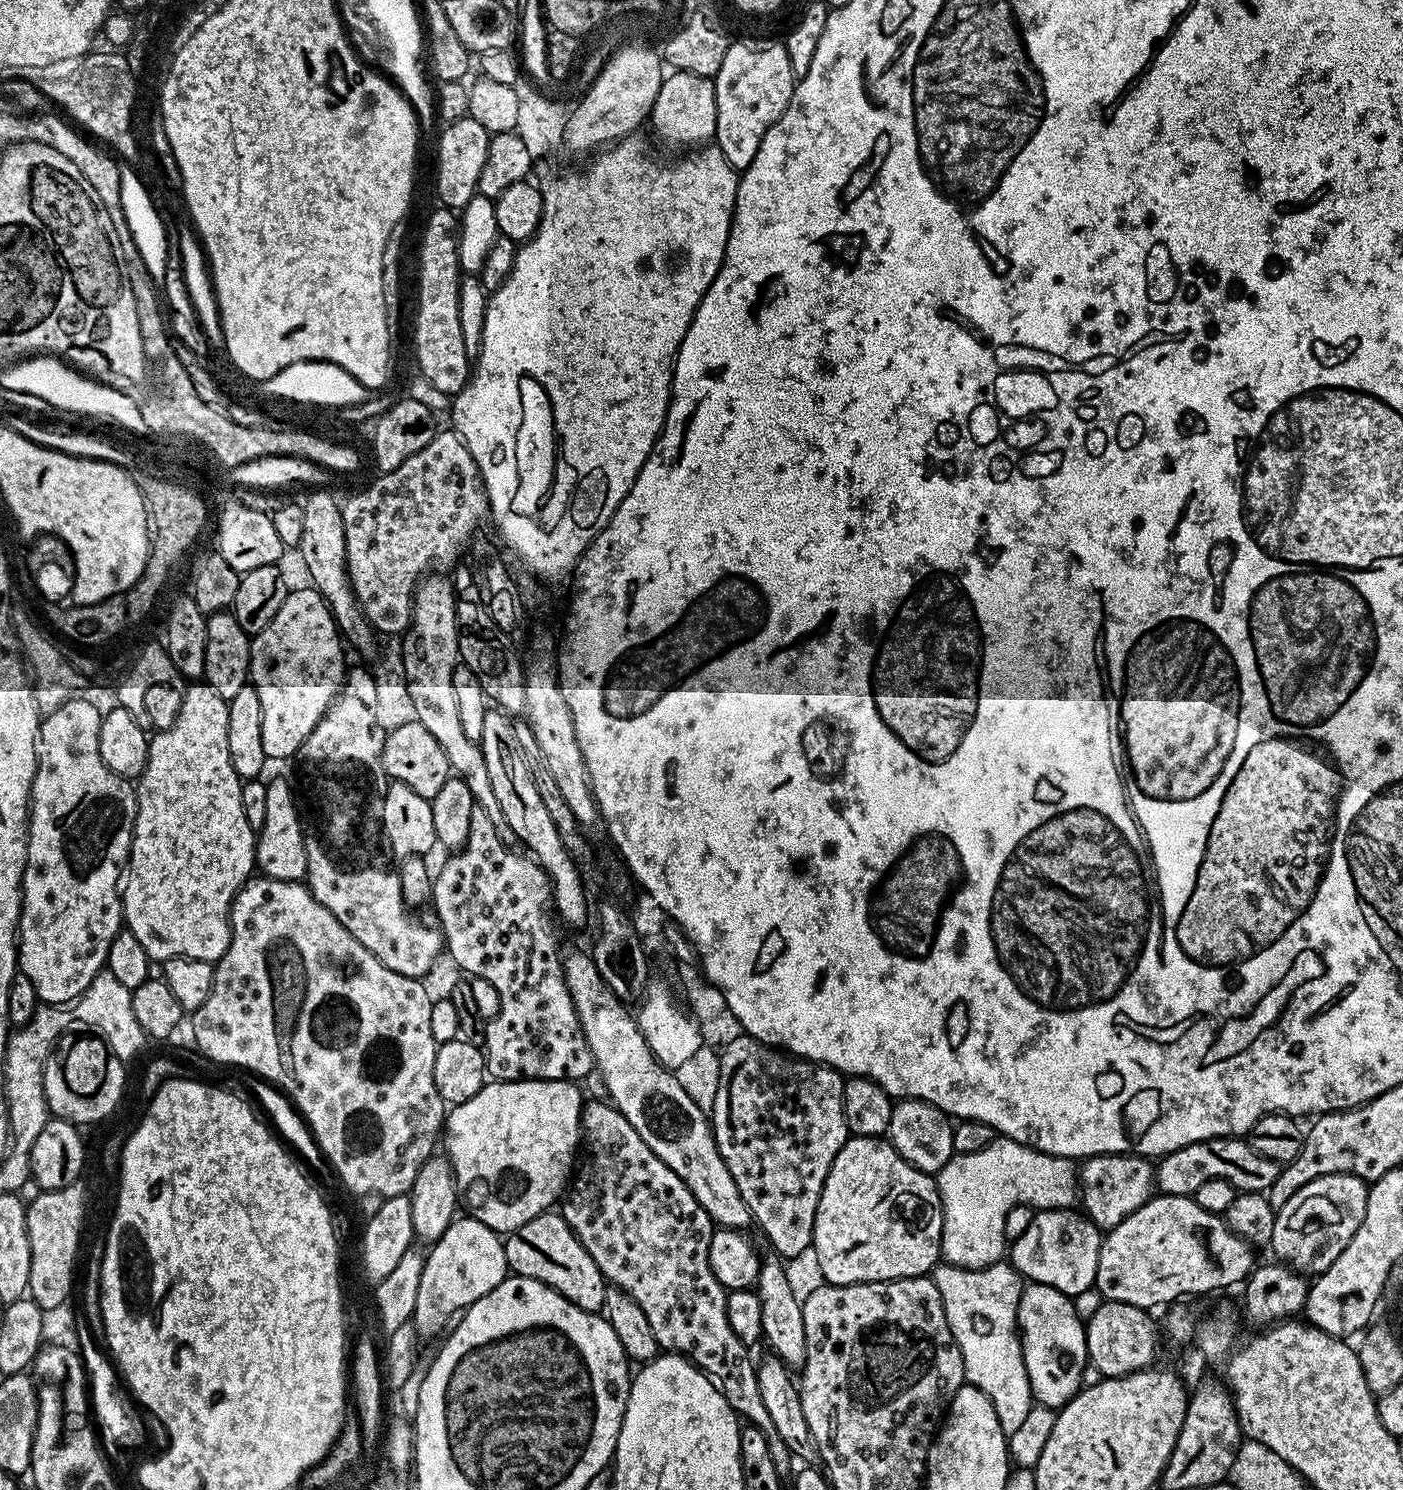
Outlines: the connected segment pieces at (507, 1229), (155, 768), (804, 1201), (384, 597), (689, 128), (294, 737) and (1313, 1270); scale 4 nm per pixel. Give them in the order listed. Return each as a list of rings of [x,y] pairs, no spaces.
[[[519,1080],[518,1082],[488,1082],[474,1098],[455,1105],[447,1113],[446,1123],[442,1129],[442,1148],[452,1164],[452,1173],[456,1179],[456,1191],[461,1205],[468,1207],[467,1215],[473,1220],[482,1222],[487,1228],[493,1228],[498,1234],[507,1234],[518,1230],[518,1226],[526,1226],[530,1218],[541,1216],[549,1211],[561,1199],[562,1193],[570,1183],[574,1172],[574,1161],[582,1144],[580,1116],[584,1112],[586,1096],[580,1093],[581,1085],[570,1080]]]
[[[192,682],[185,687],[184,701],[181,702],[181,709],[178,710],[177,720],[169,729],[157,731],[155,735],[148,741],[148,761],[144,767],[144,772],[139,776],[138,783],[135,785],[136,790],[136,821],[134,822],[134,834],[132,835],[132,854],[128,857],[126,865],[126,883],[122,888],[122,903],[124,905],[124,924],[127,931],[134,934],[134,938],[138,938],[138,942],[142,942],[142,946],[146,946],[146,954],[153,962],[163,962],[174,958],[175,956],[185,956],[186,958],[198,958],[199,960],[211,960],[213,962],[220,960],[222,954],[226,954],[226,950],[230,946],[230,938],[232,937],[232,902],[236,899],[236,895],[241,888],[248,883],[256,868],[256,837],[257,833],[250,826],[250,822],[246,822],[246,813],[242,811],[242,794],[240,793],[241,779],[239,774],[234,770],[234,766],[230,762],[230,714],[228,713],[228,701],[224,700],[218,690],[214,690],[207,682]]]
[[[747,1034],[740,1035],[724,1048],[719,1049],[720,1073],[718,1074],[717,1094],[714,1097],[714,1106],[710,1115],[712,1126],[712,1137],[716,1140],[718,1150],[738,1186],[738,1194],[742,1194],[742,1202],[750,1210],[755,1227],[760,1227],[764,1231],[766,1239],[772,1243],[771,1251],[781,1258],[788,1256],[800,1256],[804,1251],[812,1248],[812,1235],[814,1234],[814,1218],[818,1210],[818,1202],[822,1194],[824,1180],[830,1174],[834,1158],[838,1150],[850,1138],[846,1118],[844,1117],[844,1082],[845,1077],[834,1068],[826,1068],[823,1064],[813,1064],[811,1060],[797,1058],[791,1054],[785,1054],[769,1045],[755,1040],[753,1036]]]
[[[455,430],[437,431],[430,446],[418,450],[418,454],[410,454],[398,470],[380,472],[377,477],[361,492],[353,491],[342,509],[348,580],[368,623],[377,633],[385,632],[386,637],[396,638],[408,631],[408,623],[412,620],[412,597],[416,594],[417,584],[429,569],[448,570],[457,563],[456,556],[463,554],[468,543],[473,543],[472,535],[484,519],[489,519],[490,509],[478,462],[474,462],[464,439]]]
[[[678,71],[665,75],[650,113],[651,124],[657,138],[668,148],[688,150],[693,146],[707,145],[716,134],[715,79]]]
[[[293,587],[286,602],[282,602],[282,610],[274,614],[270,626],[255,633],[250,643],[250,683],[258,690],[258,702],[262,702],[262,750],[266,750],[272,762],[284,760],[287,756],[295,757],[310,730],[318,726],[340,693],[344,682],[345,645],[336,619],[315,588]]]
[[[1345,1172],[1326,1174],[1322,1178],[1314,1178],[1314,1182],[1306,1182],[1306,1186],[1302,1186],[1302,1190],[1298,1190],[1298,1194],[1294,1194],[1294,1198],[1290,1198],[1290,1202],[1286,1202],[1286,1206],[1282,1206],[1276,1213],[1270,1245],[1270,1252],[1276,1255],[1273,1257],[1308,1278],[1315,1278],[1325,1272],[1334,1262],[1334,1258],[1338,1258],[1338,1254],[1346,1250],[1350,1238],[1354,1238],[1354,1230],[1362,1226],[1368,1189],[1369,1185],[1365,1181]]]

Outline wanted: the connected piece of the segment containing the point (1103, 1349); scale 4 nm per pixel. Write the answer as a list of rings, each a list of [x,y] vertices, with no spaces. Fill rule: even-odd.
[[[1101,1299],[1098,1310],[1086,1318],[1086,1350],[1091,1367],[1100,1371],[1101,1377],[1129,1376],[1157,1363],[1156,1347],[1162,1341],[1158,1324],[1151,1320],[1149,1313],[1126,1302]]]

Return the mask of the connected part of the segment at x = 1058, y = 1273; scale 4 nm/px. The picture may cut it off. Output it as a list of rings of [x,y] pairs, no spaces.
[[[1072,1208],[1037,1211],[1022,1238],[1011,1241],[1010,1263],[1025,1281],[1054,1286],[1054,1290],[1073,1298],[1095,1285],[1102,1232],[1087,1215],[1077,1212]]]

